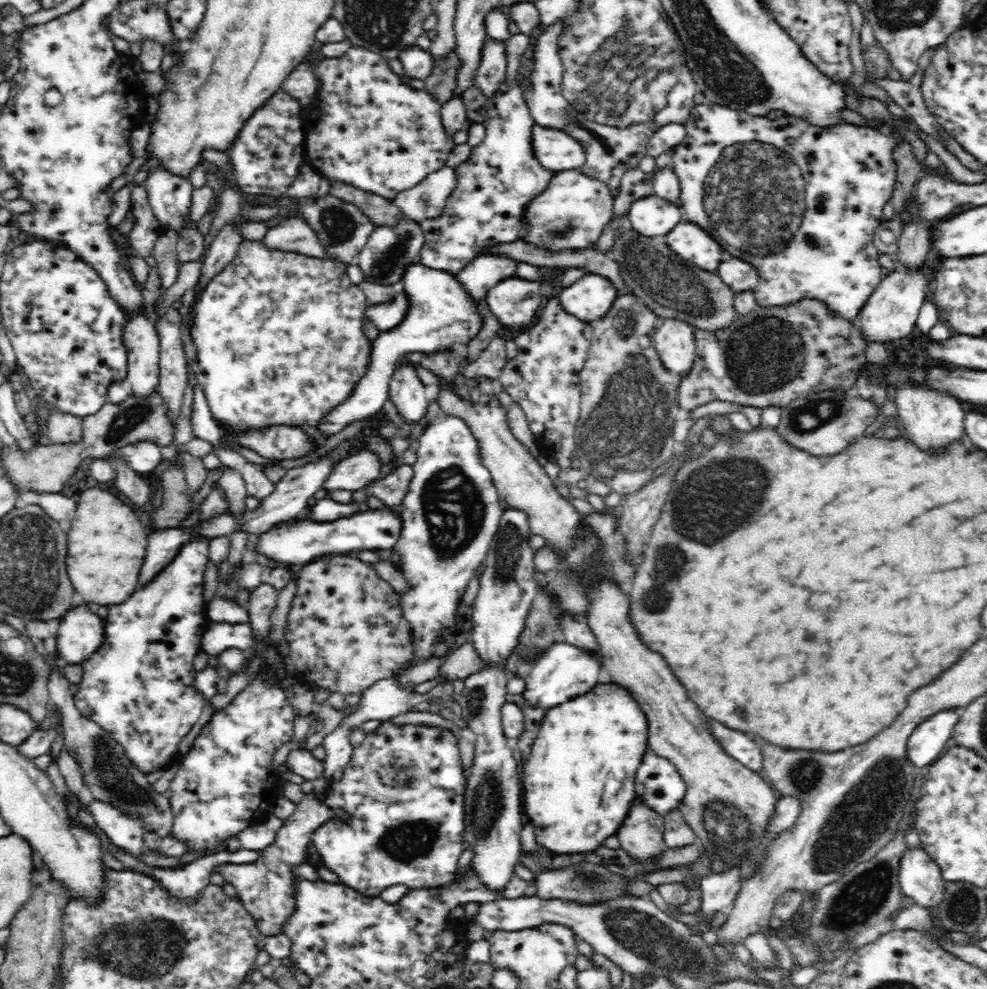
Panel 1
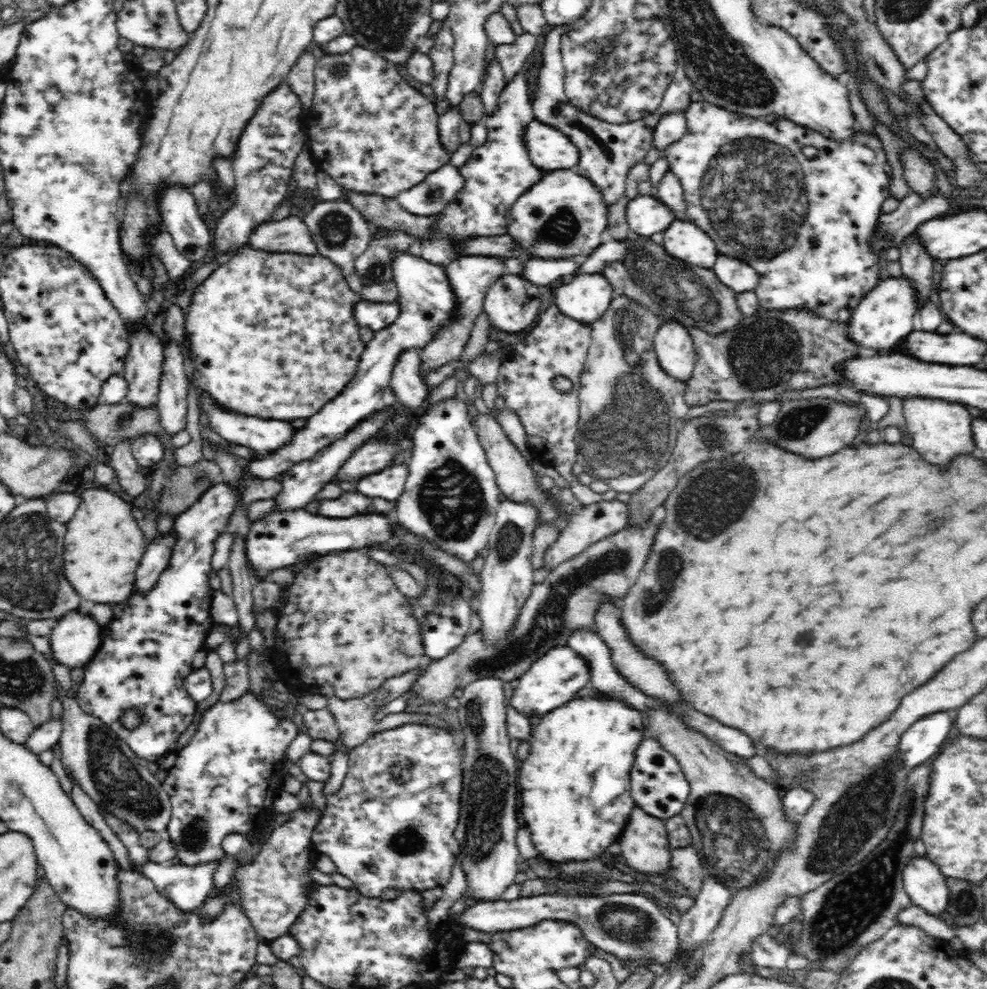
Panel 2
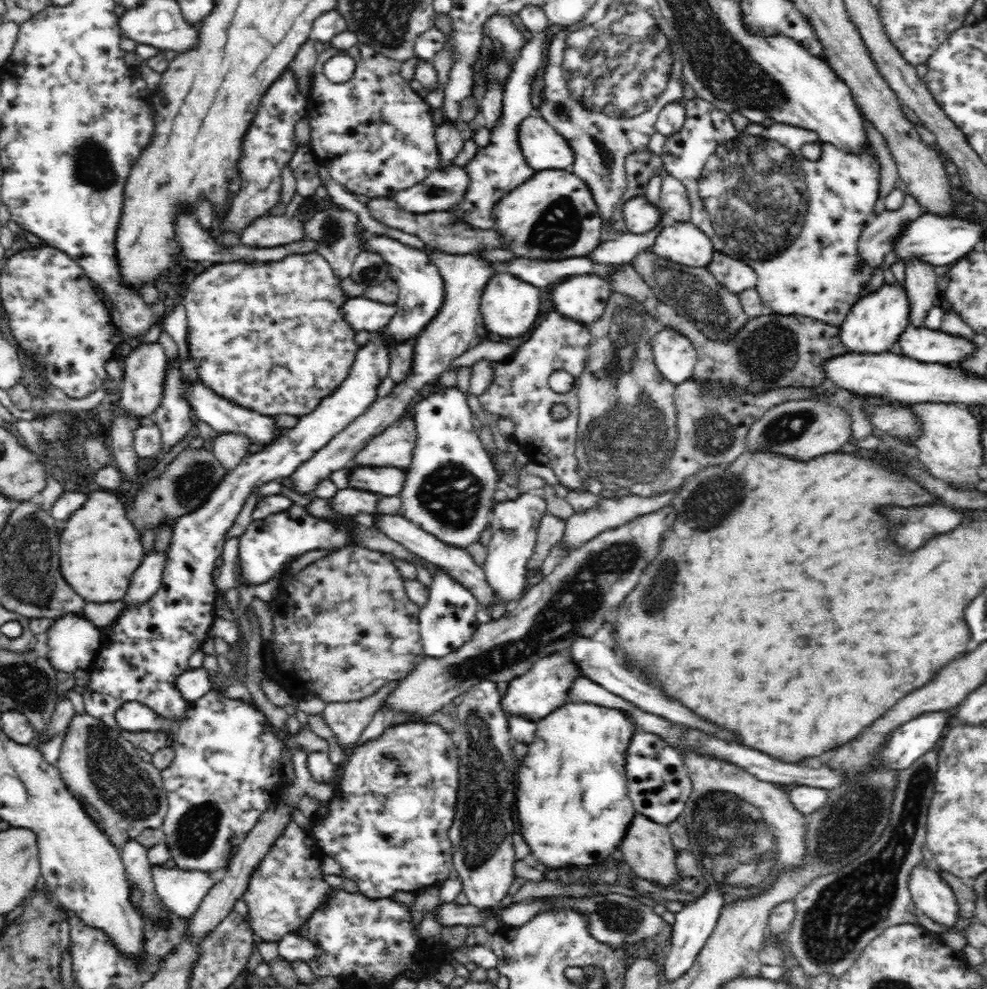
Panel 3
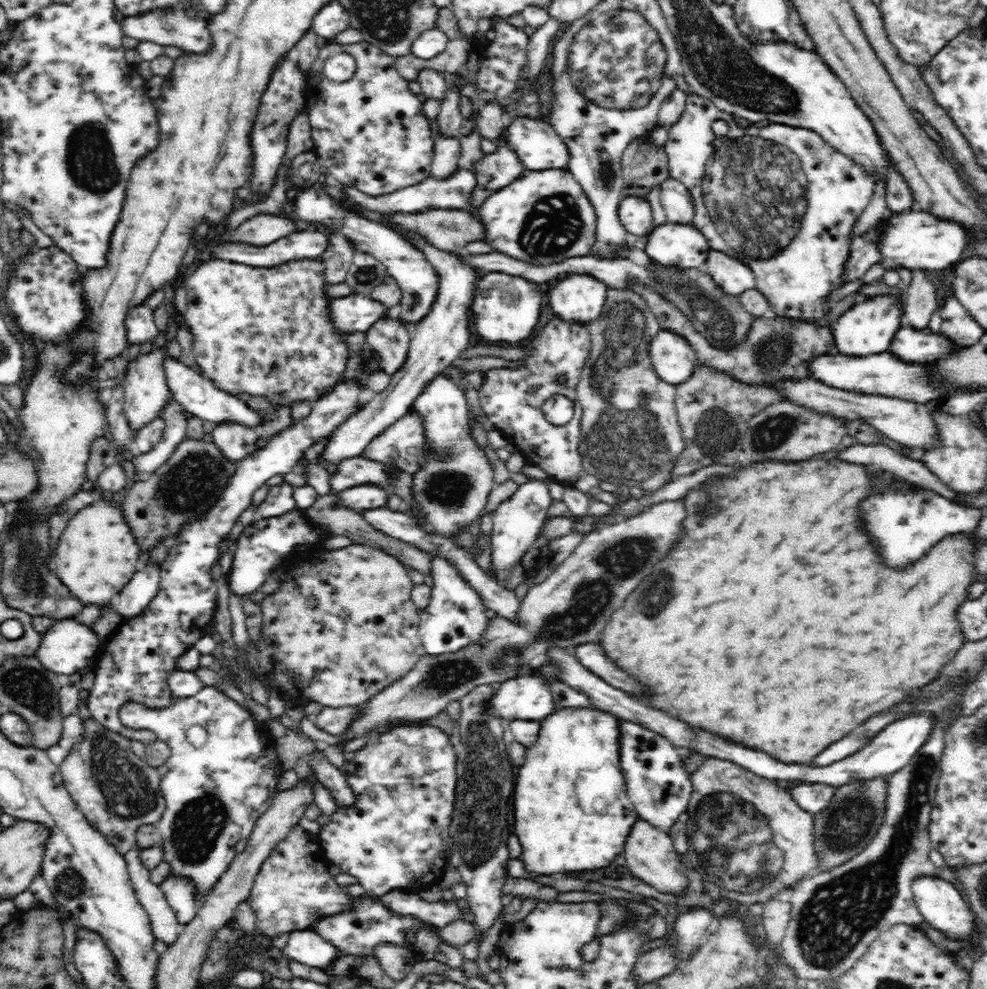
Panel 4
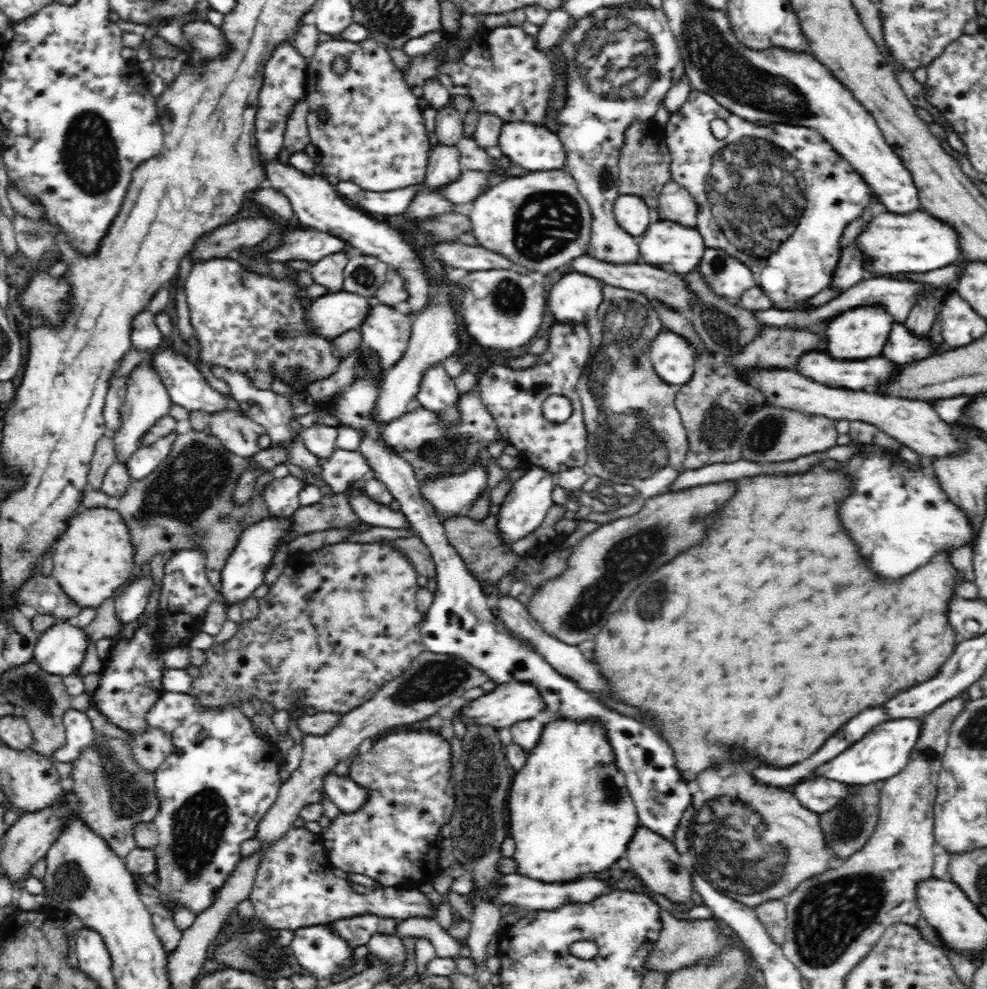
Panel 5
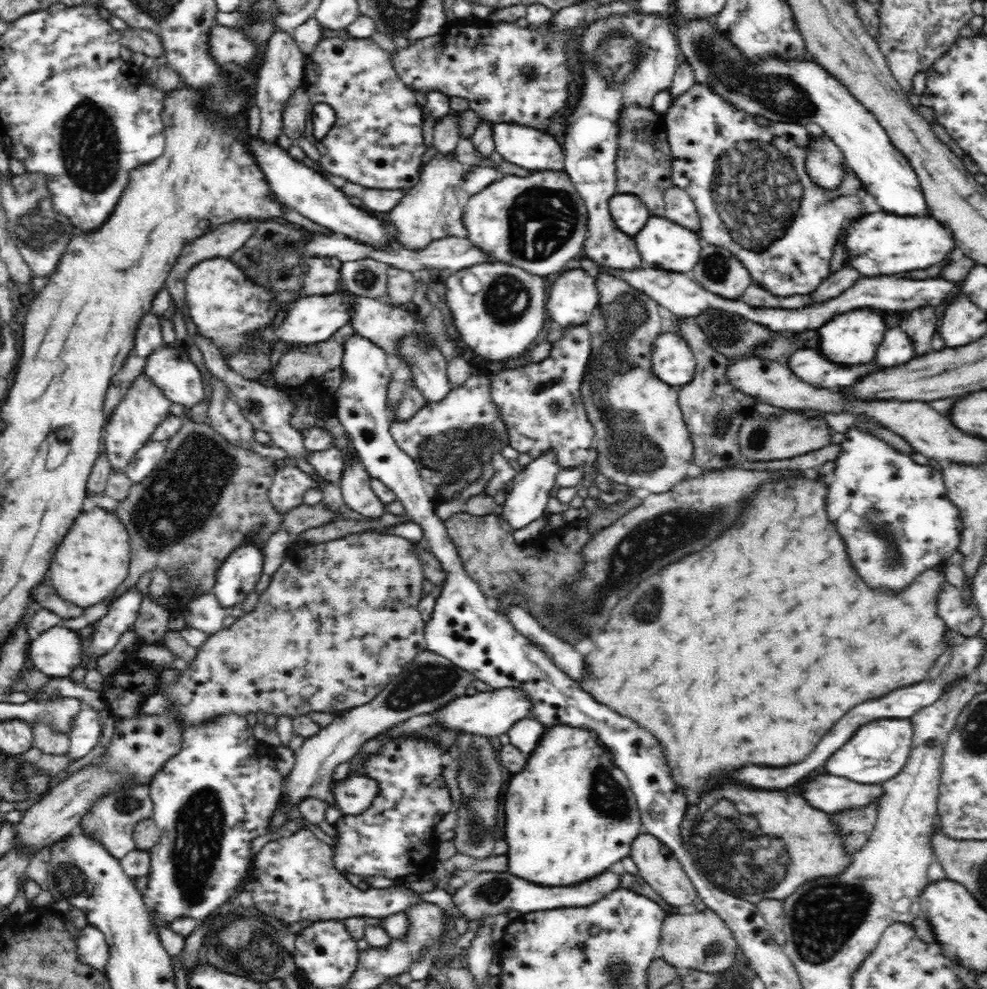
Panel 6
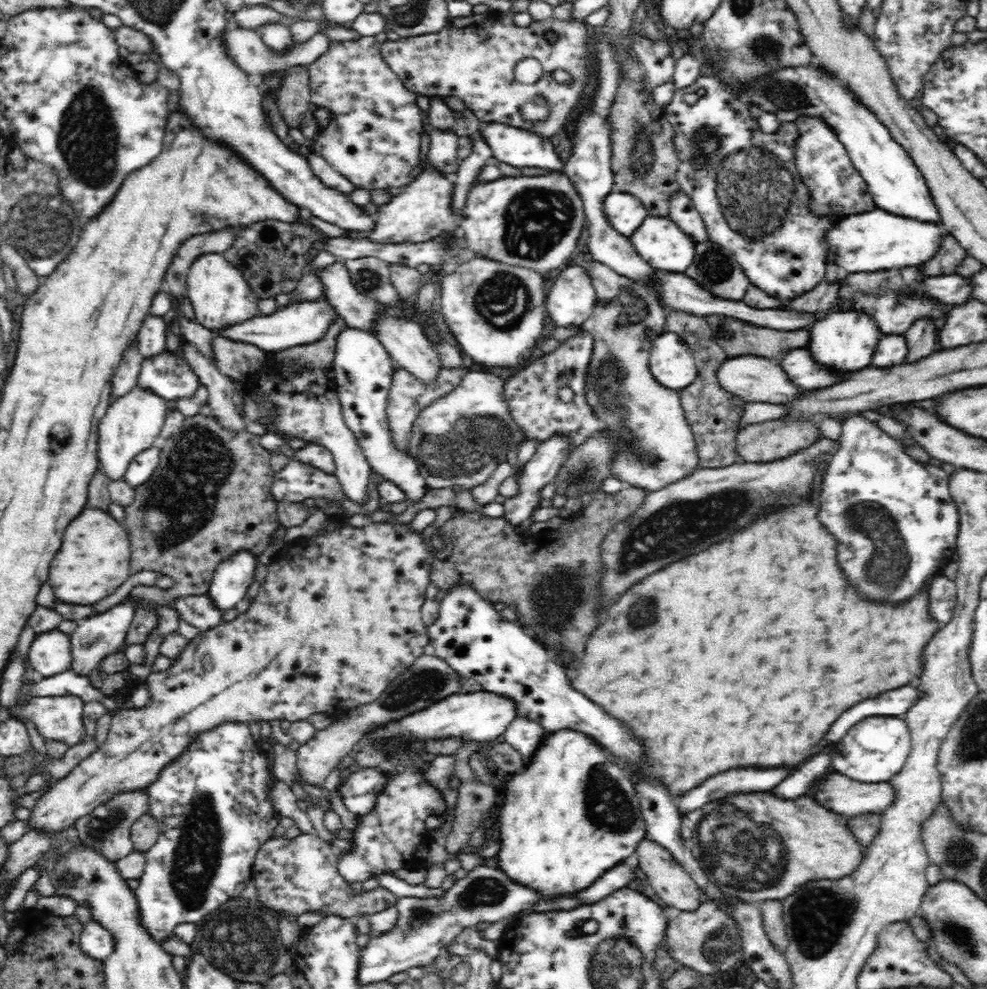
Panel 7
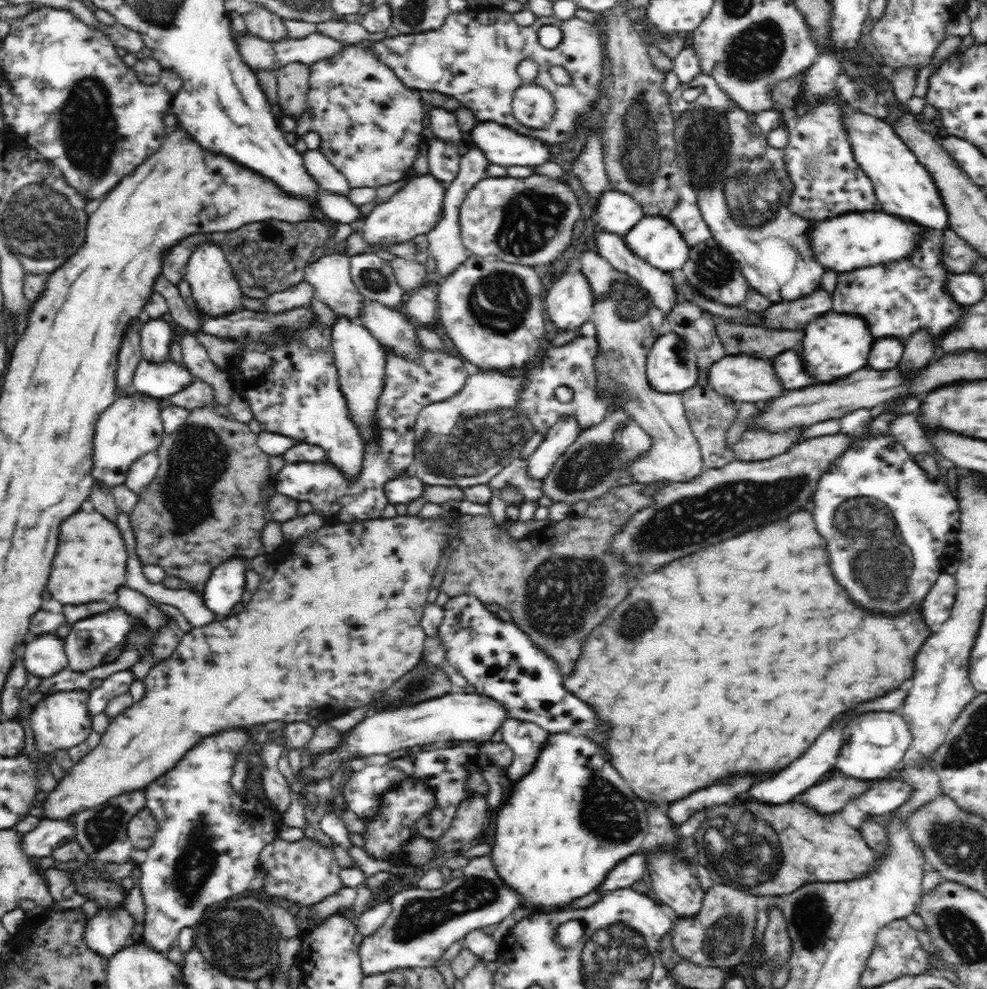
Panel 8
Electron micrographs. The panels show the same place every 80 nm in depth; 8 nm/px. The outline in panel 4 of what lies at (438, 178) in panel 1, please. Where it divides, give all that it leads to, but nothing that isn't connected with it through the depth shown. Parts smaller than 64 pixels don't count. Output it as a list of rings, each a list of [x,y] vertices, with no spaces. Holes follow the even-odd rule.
[[[466,169],[456,170],[451,177],[436,180],[434,177],[428,177],[415,184],[407,186],[392,192],[392,194],[382,194],[382,196],[370,196],[360,192],[353,186],[341,186],[344,194],[352,202],[358,203],[360,206],[373,210],[379,216],[383,213],[422,213],[432,209],[463,209],[469,204],[472,196],[473,188],[476,186],[476,175],[472,171]]]

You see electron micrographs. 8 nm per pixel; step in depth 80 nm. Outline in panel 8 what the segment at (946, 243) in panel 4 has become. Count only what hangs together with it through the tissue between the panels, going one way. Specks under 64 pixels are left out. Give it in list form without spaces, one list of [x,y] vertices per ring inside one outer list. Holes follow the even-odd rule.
[[[868,211],[867,213],[846,213],[832,218],[824,218],[813,222],[808,230],[808,245],[816,261],[825,269],[838,273],[848,273],[862,266],[876,266],[898,262],[912,254],[916,240],[924,236],[924,226],[904,221],[901,217],[884,211]]]

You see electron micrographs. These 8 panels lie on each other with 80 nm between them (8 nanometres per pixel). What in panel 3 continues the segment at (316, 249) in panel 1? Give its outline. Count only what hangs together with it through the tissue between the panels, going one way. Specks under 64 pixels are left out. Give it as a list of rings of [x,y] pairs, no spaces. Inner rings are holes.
[[[293,213],[264,215],[242,230],[240,241],[252,248],[274,248],[304,240],[304,225]]]

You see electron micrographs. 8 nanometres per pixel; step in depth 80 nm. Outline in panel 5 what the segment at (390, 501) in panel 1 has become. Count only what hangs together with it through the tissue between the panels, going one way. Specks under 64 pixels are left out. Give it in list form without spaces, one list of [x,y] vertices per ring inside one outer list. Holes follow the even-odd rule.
[[[335,449],[330,458],[320,460],[321,478],[330,486],[332,492],[344,493],[345,488],[353,481],[373,478],[373,473],[365,464],[360,452]]]

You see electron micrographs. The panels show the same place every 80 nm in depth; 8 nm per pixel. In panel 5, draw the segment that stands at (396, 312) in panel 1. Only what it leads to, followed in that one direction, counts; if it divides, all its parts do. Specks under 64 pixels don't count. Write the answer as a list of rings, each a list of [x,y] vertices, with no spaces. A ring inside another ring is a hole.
[[[344,290],[310,299],[301,312],[305,334],[335,339],[348,330],[359,330],[373,301],[372,298]]]

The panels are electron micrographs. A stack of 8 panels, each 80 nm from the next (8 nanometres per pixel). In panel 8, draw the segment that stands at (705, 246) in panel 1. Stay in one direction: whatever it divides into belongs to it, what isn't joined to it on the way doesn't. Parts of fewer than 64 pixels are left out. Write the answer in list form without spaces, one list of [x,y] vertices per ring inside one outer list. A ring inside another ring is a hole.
[[[645,215],[623,237],[637,257],[658,270],[674,273],[688,260],[690,245],[668,218]]]

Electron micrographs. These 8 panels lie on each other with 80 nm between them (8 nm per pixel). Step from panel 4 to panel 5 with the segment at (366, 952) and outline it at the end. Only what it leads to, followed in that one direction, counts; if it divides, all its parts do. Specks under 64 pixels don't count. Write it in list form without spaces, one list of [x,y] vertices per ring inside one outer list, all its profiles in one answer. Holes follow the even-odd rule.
[[[362,914],[352,918],[344,918],[329,924],[334,934],[341,936],[350,948],[367,945],[374,934],[390,934],[396,936],[396,927],[400,920],[380,918],[374,914]]]

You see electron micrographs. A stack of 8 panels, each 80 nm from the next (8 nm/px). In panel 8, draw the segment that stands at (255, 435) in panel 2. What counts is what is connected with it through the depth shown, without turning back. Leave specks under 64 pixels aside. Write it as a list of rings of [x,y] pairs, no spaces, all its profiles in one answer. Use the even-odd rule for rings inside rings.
[[[168,358],[164,362],[150,362],[137,367],[133,377],[136,392],[163,400],[178,394],[193,383],[193,375],[183,364]]]

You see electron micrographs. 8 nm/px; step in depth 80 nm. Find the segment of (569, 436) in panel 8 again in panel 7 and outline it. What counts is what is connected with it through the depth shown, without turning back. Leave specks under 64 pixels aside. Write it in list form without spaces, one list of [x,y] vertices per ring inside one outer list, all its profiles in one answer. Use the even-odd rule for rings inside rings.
[[[554,435],[553,438],[546,440],[544,443],[540,443],[536,449],[532,458],[522,465],[522,470],[517,478],[518,483],[518,495],[507,498],[503,503],[504,515],[503,517],[510,522],[512,526],[518,526],[525,521],[529,521],[537,509],[541,507],[542,498],[540,496],[540,490],[552,482],[552,478],[556,478],[556,473],[560,470],[560,464],[563,462],[569,454],[569,448],[571,445],[571,438],[569,436]]]

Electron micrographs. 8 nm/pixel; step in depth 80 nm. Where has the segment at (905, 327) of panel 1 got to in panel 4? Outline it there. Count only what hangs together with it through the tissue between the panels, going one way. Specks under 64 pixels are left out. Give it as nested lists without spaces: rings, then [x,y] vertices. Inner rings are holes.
[[[878,295],[853,304],[831,325],[833,344],[838,354],[867,357],[888,350],[894,332],[903,324],[902,303],[898,295]]]

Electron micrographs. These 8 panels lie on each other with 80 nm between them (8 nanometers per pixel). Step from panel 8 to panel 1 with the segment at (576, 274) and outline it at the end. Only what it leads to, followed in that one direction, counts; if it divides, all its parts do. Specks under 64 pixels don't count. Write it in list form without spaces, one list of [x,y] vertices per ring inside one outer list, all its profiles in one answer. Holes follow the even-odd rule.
[[[586,273],[576,282],[562,287],[557,300],[570,316],[590,323],[604,318],[618,294],[616,287],[608,278]]]

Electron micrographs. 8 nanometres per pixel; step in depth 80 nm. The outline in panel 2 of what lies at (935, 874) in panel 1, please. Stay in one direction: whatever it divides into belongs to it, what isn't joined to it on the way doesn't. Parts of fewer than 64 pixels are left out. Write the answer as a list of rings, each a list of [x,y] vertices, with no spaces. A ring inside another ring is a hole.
[[[916,855],[904,870],[903,884],[906,894],[914,906],[920,906],[925,913],[944,914],[948,906],[949,891],[946,878],[938,866],[926,857]]]

